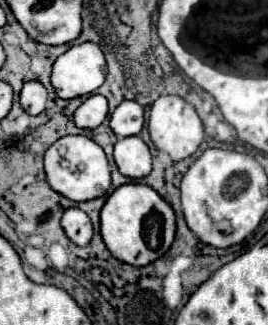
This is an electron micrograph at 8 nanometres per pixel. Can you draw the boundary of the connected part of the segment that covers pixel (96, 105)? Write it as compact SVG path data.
M90 95L74 113L74 123L80 129L96 129L108 115L108 103L102 95Z

